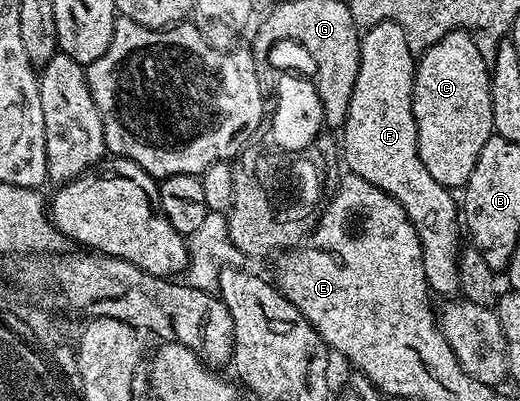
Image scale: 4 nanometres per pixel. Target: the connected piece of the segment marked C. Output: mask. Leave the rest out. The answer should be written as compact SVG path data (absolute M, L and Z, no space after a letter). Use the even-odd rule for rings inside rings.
M464 28L449 29L447 34L423 54L419 55L416 64L416 79L412 85L412 107L414 120L418 128L418 156L422 156L422 164L426 164L426 172L438 180L438 184L449 188L462 188L470 180L470 172L474 172L474 164L478 164L478 156L486 140L494 137L492 128L492 97L490 88L490 62L480 51L480 46L471 38L473 36Z

